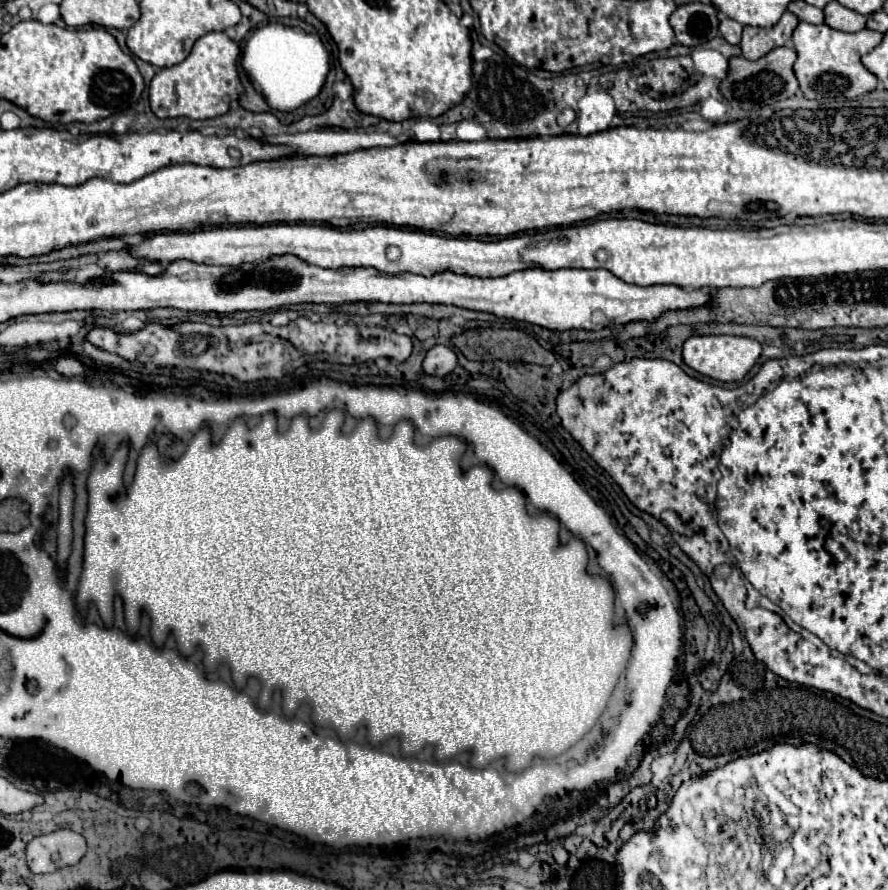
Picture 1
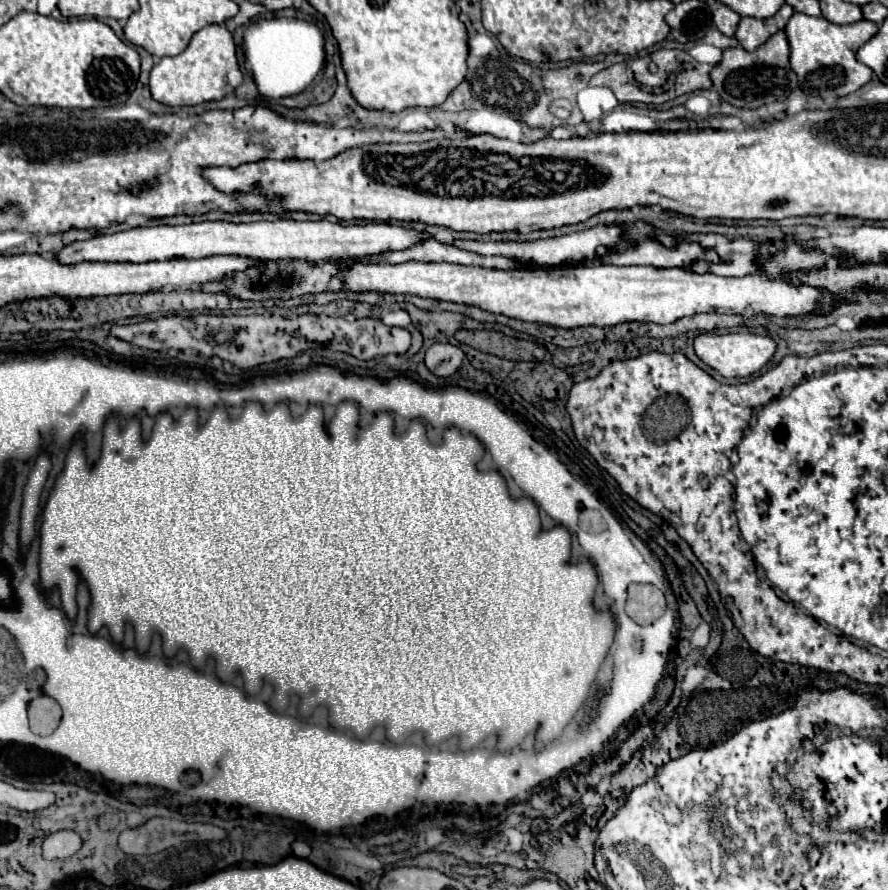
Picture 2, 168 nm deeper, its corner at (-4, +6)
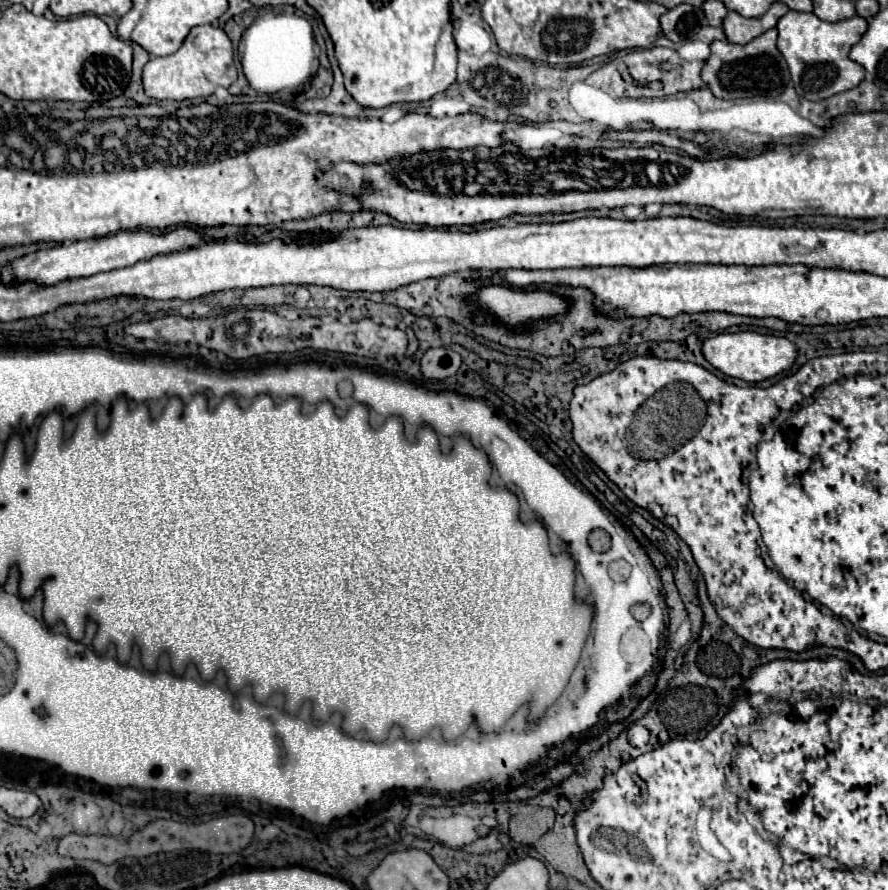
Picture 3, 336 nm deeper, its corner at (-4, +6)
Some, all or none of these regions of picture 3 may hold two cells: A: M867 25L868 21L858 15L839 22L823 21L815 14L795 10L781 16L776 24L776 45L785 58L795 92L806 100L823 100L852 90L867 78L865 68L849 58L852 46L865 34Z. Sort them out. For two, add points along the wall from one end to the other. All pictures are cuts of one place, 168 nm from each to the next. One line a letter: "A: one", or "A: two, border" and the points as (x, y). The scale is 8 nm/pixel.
A: one

